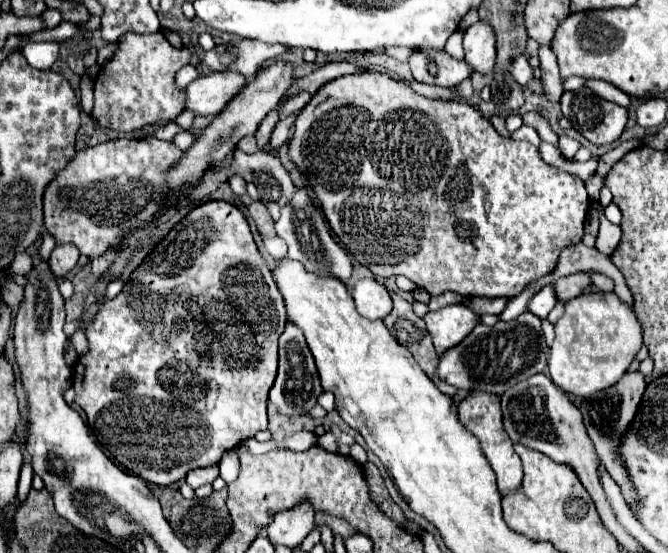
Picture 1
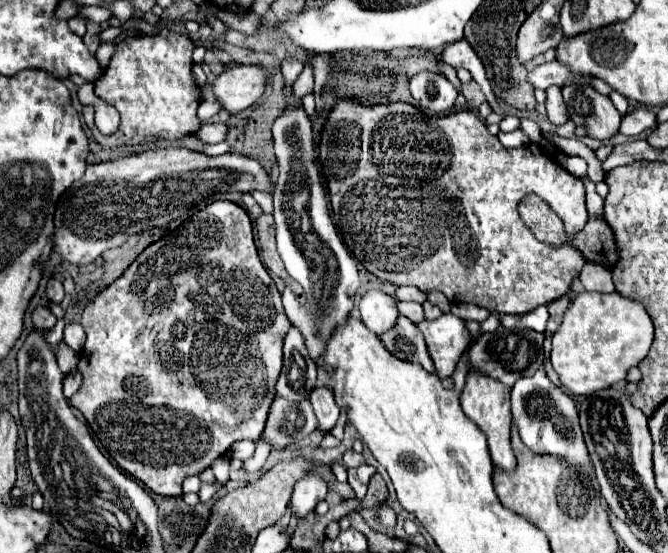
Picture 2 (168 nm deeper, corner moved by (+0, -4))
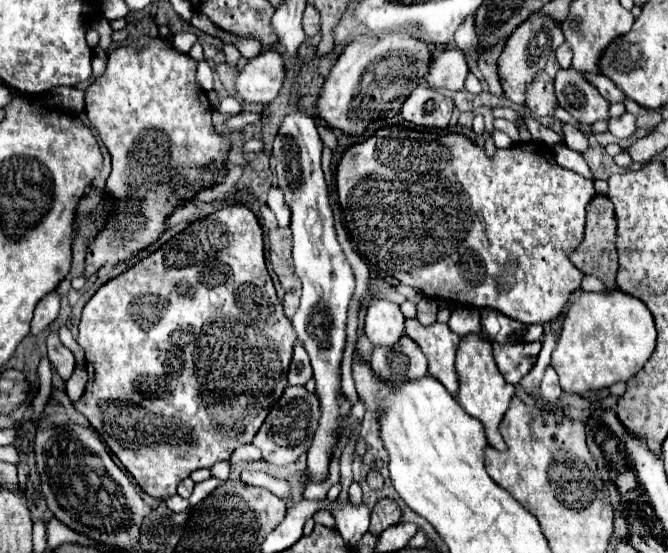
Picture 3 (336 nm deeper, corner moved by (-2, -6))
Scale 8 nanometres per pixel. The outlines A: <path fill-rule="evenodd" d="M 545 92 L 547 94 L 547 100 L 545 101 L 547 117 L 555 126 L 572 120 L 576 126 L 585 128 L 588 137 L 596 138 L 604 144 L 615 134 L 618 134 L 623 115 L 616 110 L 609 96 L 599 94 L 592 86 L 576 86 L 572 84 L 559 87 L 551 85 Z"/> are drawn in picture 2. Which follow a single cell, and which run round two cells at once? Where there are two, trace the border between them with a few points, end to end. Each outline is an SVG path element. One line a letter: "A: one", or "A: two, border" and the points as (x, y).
A: two, border (561, 87), (562, 101), (566, 106), (569, 119)

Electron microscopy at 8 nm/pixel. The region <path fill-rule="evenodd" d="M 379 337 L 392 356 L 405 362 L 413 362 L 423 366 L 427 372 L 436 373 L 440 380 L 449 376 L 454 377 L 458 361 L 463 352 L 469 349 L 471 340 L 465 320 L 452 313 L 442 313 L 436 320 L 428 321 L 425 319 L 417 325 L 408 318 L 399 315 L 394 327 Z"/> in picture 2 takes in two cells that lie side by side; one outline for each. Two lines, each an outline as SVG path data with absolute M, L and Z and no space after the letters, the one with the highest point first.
M442 313L436 320L423 320L417 324L424 335L424 341L436 376L440 380L454 377L458 361L469 349L471 335L465 320L452 313Z
M399 315L394 327L379 337L392 356L405 362L413 362L423 366L427 372L435 373L434 363L428 355L424 335L408 318Z

